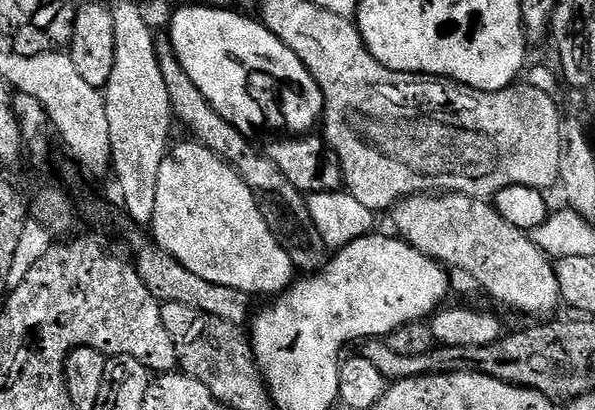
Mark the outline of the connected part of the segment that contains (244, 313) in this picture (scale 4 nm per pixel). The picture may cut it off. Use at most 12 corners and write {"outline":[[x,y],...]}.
{"outline":[[134,221],[123,237],[159,302],[248,324],[252,298],[189,271]]}

